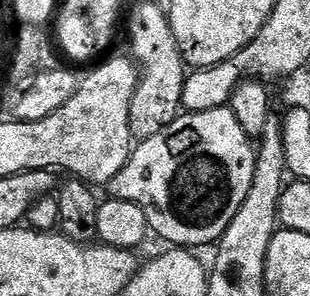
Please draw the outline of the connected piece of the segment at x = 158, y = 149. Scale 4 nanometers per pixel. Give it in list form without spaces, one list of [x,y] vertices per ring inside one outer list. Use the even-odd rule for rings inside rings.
[[[230,108],[211,110],[190,114],[181,113],[158,136],[150,136],[150,140],[136,142],[133,154],[124,159],[122,172],[107,183],[106,190],[111,197],[118,200],[130,200],[146,212],[148,229],[153,235],[165,238],[168,244],[176,248],[197,248],[219,243],[220,237],[230,228],[230,220],[234,220],[234,212],[242,208],[242,200],[246,200],[246,192],[250,192],[250,180],[254,180],[256,167],[256,151],[253,139],[242,132],[242,124],[234,120],[234,112]]]

